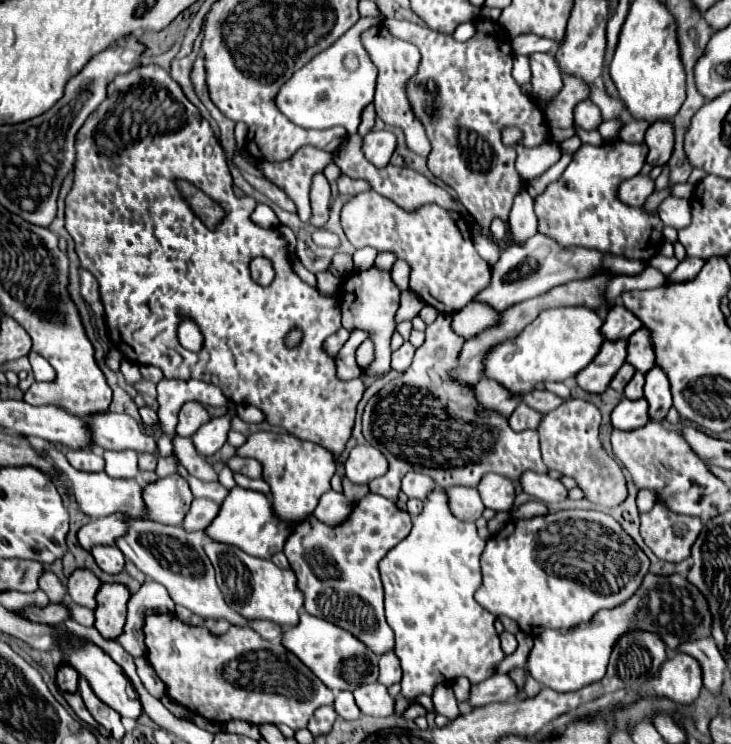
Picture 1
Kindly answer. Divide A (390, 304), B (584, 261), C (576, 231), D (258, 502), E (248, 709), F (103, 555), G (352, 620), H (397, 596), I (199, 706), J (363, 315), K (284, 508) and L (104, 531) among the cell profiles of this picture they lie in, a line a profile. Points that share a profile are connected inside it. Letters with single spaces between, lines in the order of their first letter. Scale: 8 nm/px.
A J
B
C
D
E I
F
G
H
K
L

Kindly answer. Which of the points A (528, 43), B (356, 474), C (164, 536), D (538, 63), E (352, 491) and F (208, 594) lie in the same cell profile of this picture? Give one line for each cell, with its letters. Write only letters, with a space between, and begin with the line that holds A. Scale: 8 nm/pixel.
A
B
C F
D
E

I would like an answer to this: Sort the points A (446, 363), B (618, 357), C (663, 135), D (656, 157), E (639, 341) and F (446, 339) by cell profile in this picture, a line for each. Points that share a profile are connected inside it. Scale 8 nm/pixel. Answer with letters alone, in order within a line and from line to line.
A F
B
C D
E

